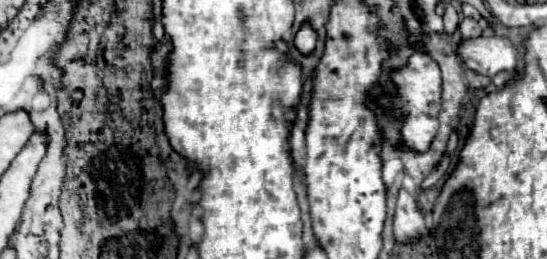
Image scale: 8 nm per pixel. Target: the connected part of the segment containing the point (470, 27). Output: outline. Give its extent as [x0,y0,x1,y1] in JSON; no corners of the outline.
[459,19,483,39]

